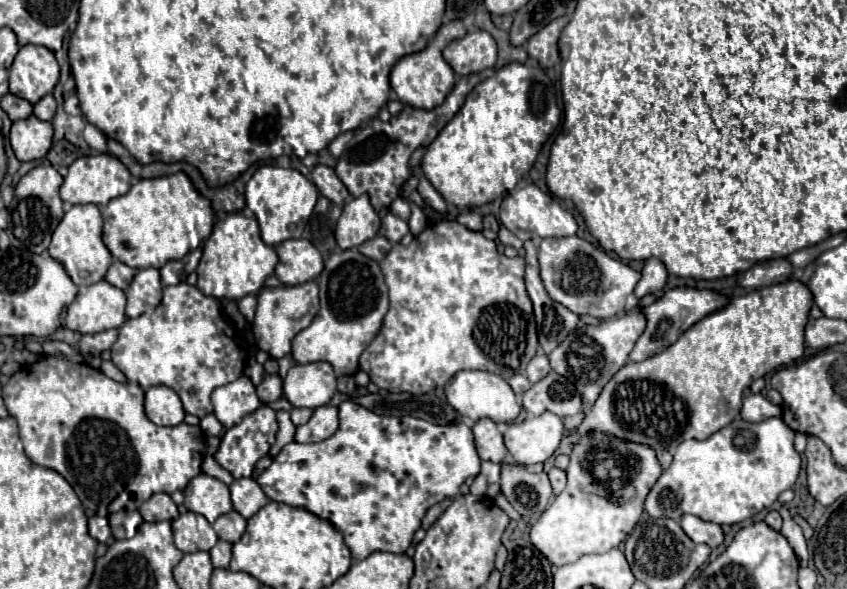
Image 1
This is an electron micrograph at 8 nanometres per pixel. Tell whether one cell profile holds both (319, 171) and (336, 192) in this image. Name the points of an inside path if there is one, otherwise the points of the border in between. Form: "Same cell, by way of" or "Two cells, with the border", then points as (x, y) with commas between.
Same cell, by way of (316, 176), (334, 193)

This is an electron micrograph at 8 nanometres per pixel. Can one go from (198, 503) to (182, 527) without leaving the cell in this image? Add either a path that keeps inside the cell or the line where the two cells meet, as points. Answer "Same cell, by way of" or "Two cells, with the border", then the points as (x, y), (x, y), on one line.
Two cells, with the border (189, 511), (194, 512), (194, 514), (201, 514), (212, 525)

